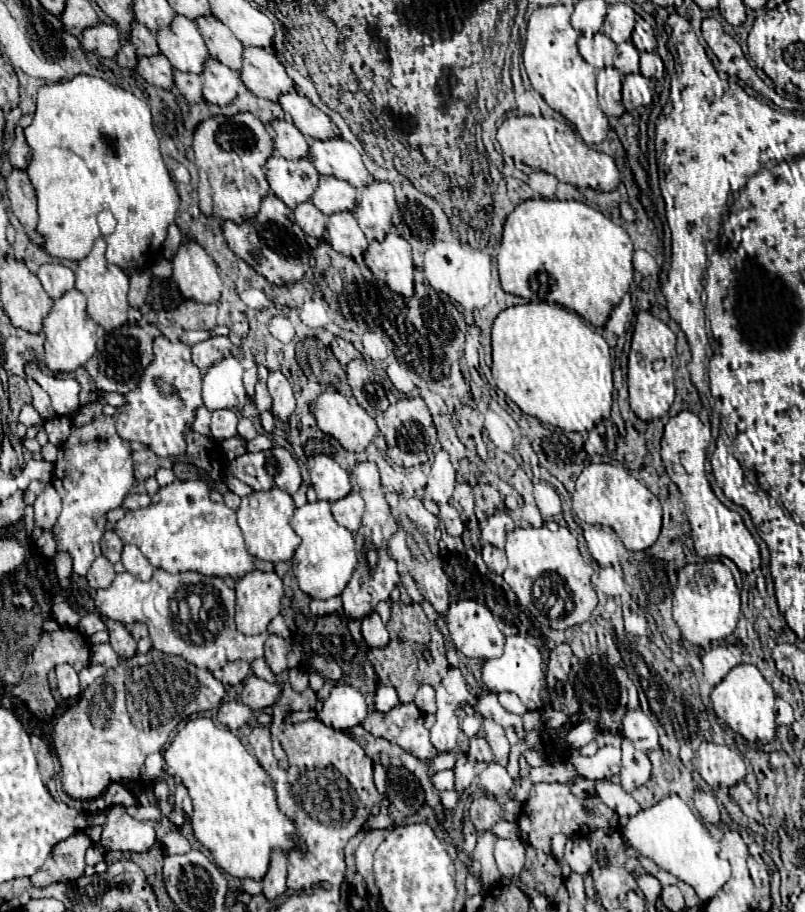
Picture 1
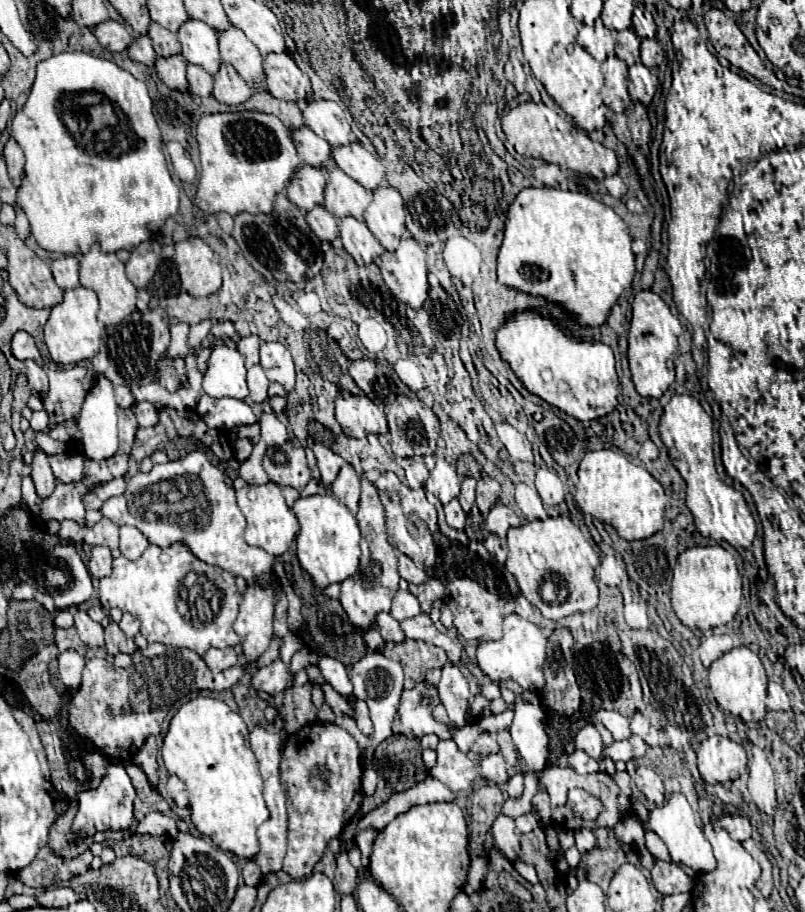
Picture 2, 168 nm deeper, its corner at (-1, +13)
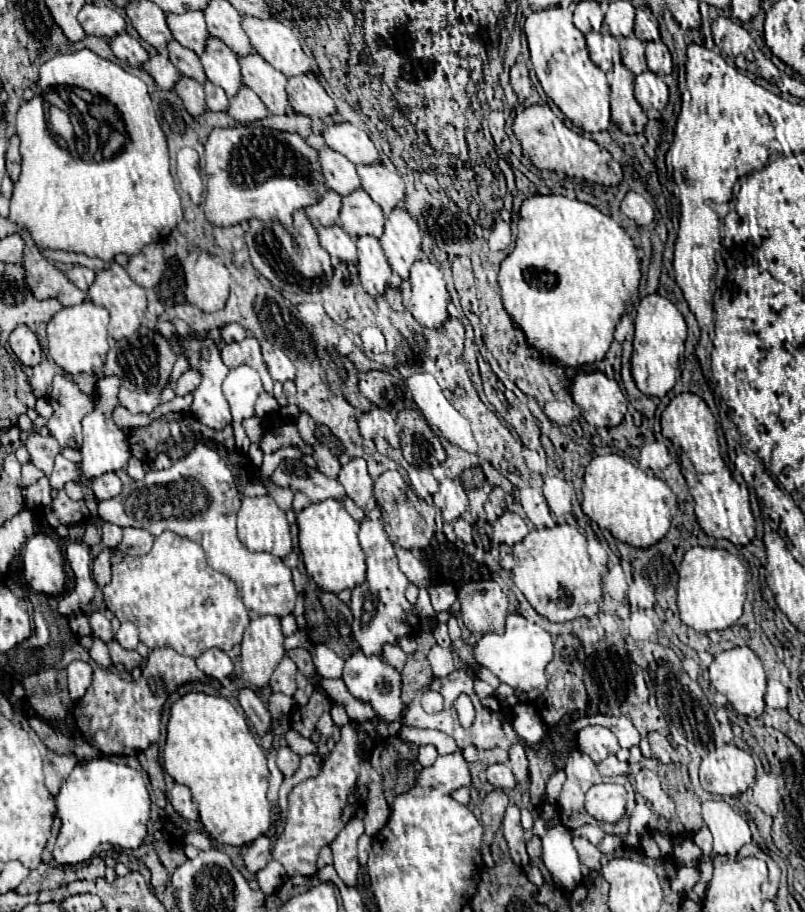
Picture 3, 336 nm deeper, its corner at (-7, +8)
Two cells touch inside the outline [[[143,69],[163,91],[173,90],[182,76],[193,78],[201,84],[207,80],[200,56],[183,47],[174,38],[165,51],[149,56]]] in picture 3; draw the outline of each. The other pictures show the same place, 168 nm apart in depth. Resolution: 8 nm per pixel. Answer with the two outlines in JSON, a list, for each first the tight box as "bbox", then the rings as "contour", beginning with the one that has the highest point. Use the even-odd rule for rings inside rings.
[{"bbox":[165,38,207,84],"contour":[[[173,38],[165,51],[168,52],[169,61],[180,71],[181,76],[193,78],[201,84],[207,80],[200,56],[191,49],[183,47]]]},{"bbox":[143,51,182,91],"contour":[[[158,51],[156,55],[149,56],[149,60],[143,64],[143,69],[163,91],[173,90],[182,77],[180,71],[169,61],[166,51]]]}]

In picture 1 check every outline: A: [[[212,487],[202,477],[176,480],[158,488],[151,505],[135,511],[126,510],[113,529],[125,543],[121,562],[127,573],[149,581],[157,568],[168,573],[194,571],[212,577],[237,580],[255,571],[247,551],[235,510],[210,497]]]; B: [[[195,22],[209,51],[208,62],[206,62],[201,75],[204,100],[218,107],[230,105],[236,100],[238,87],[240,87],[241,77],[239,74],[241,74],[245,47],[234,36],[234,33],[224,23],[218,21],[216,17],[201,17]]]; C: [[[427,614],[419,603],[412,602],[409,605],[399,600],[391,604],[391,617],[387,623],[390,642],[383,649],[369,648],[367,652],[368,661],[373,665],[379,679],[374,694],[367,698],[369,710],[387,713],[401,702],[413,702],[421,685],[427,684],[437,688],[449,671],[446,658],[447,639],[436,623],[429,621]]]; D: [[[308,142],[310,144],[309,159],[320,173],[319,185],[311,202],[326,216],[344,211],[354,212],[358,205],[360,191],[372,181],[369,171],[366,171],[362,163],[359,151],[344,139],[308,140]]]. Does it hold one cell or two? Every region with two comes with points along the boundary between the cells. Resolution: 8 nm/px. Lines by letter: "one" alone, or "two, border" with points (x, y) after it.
A: two, border (125, 543), (133, 543), (156, 568)
B: two, border (209, 58), (219, 60), (238, 74)
C: two, border (379, 682), (392, 685), (400, 702)
D: two, border (320, 175), (325, 174), (342, 178), (359, 191)

